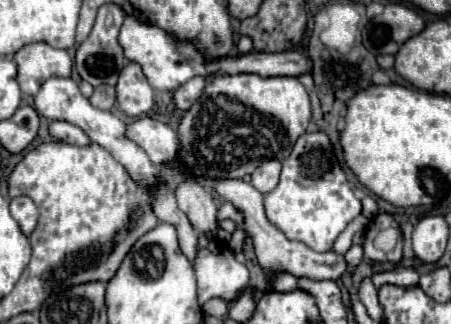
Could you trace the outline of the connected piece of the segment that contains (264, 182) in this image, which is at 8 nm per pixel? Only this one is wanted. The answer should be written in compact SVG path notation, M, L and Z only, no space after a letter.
M267 160L251 174L251 178L253 178L251 182L261 194L267 194L277 186L279 174L281 174L281 162L279 160Z

